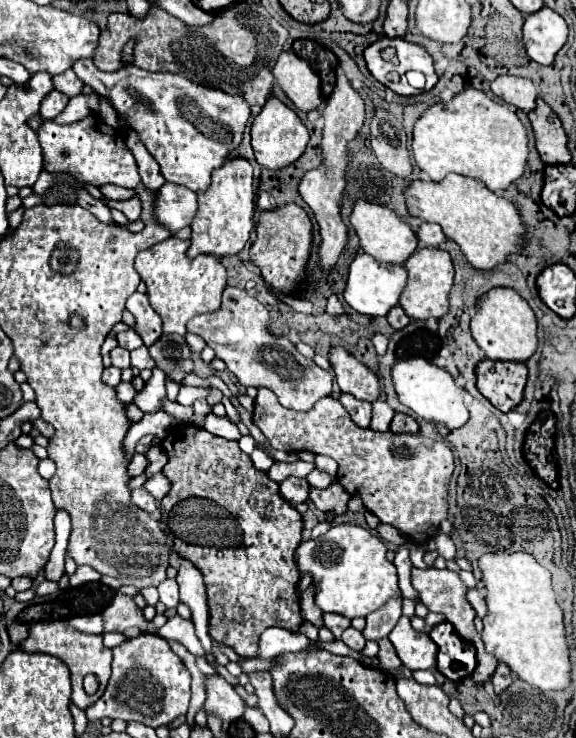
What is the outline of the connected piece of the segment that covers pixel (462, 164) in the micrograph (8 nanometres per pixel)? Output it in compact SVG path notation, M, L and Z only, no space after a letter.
M466 88L458 92L450 102L436 102L434 106L426 108L420 114L420 118L414 122L412 132L412 156L420 170L424 170L434 182L440 182L448 174L456 172L486 184L492 192L502 192L516 178L520 178L526 168L528 158L526 142L528 142L526 130L510 106L496 102L494 98L488 98L484 92L476 88Z

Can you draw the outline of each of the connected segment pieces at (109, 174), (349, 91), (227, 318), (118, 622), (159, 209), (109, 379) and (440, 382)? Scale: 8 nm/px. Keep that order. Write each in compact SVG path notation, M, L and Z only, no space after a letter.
M90 114L78 122L64 124L64 126L46 120L38 128L38 138L44 152L44 168L52 174L68 172L74 174L76 180L90 182L94 186L116 184L122 188L136 190L136 186L140 184L138 166L132 152L126 148L124 136L116 128L108 126L98 114L96 116Z
M344 74L338 76L334 92L332 92L330 100L326 102L326 106L322 110L322 116L324 116L324 138L322 138L324 166L318 168L318 170L308 172L302 178L298 190L304 198L304 202L312 208L312 212L316 216L316 222L320 226L320 236L322 236L320 264L328 272L336 264L336 260L338 260L338 256L340 256L340 252L342 252L342 248L346 246L346 240L348 240L346 226L340 218L340 198L342 198L342 190L346 186L344 168L350 162L350 156L346 154L346 144L348 144L348 140L352 140L358 134L358 130L362 128L362 122L364 122L364 100L350 86L350 80Z
M228 286L222 296L222 306L212 314L194 316L186 330L198 334L216 352L216 358L226 362L226 368L244 386L266 386L270 388L282 406L292 410L310 410L320 398L330 396L332 376L318 368L314 360L304 358L288 338L270 332L270 314L264 304L250 296L242 288Z
M116 594L114 602L102 612L104 618L104 632L124 632L126 628L142 628L144 632L152 632L156 634L156 628L144 620L142 610L134 604L134 600L130 596L124 594Z
M166 182L154 196L154 220L170 234L188 226L196 214L198 196L190 188Z
M114 366L106 368L106 370L102 372L102 382L104 382L106 386L116 388L116 386L120 384L120 370L118 370L118 368L114 368Z
M414 356L410 360L398 360L398 364L392 364L390 376L392 376L394 390L398 394L398 400L410 410L414 410L420 418L446 428L460 428L466 424L468 410L462 398L456 394L452 376L444 368L438 368L432 362L420 356Z

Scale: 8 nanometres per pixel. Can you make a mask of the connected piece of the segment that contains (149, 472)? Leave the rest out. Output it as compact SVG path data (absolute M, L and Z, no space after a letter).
M152 446L152 448L146 452L146 460L148 460L148 466L146 466L144 474L146 474L148 478L152 478L154 474L158 474L158 472L164 468L164 464L168 462L168 458L166 458L166 454L164 454L164 450L162 450L160 446Z

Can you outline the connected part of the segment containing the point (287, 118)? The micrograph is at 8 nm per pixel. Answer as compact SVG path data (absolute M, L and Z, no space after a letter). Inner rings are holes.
M270 96L266 100L260 114L254 118L250 134L252 134L252 148L254 148L256 162L260 166L272 168L272 170L284 168L284 166L292 164L294 160L298 160L302 156L302 152L306 150L306 144L310 138L308 128L302 124L302 120L296 116L296 112L290 110L286 104L282 104L274 96Z

